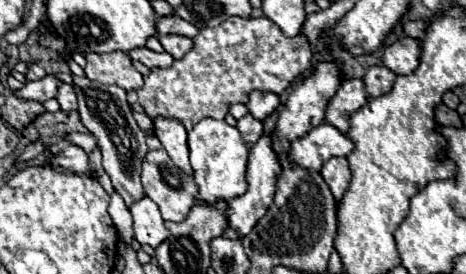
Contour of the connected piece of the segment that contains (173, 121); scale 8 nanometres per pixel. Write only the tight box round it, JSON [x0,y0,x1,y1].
[155,116,191,174]

